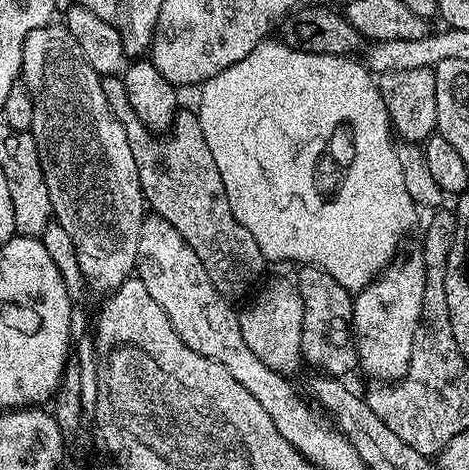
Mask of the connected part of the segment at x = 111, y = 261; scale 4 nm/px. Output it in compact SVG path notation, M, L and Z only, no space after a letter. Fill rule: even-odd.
M52 22L41 26L37 30L33 30L29 34L29 38L25 38L21 83L35 103L33 106L33 126L30 134L37 146L37 158L41 166L41 174L45 178L45 186L49 186L49 202L51 203L54 223L62 226L65 234L69 234L69 238L73 238L73 250L77 254L77 262L84 281L90 287L92 284L97 291L103 292L102 294L110 294L116 288L120 288L127 280L132 279L137 262L137 238L141 234L141 226L145 215L145 201L141 182L138 181L137 165L133 162L132 151L129 150L125 131L109 110L109 104L105 100L103 90L101 90L102 82L99 73L93 70L93 66L89 66L89 62L85 62L85 54L81 54L81 46L77 46L77 38L73 38L73 34L69 34L69 30L62 23Z

